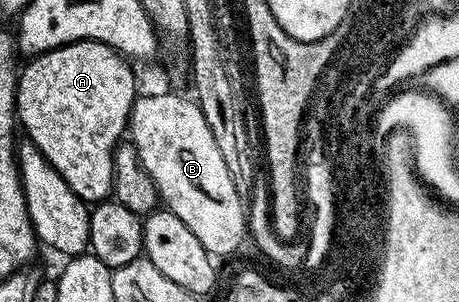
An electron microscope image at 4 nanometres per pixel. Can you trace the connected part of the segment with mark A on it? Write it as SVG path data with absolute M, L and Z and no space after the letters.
M80 39L78 43L69 43L65 47L56 47L50 51L44 51L42 55L32 56L29 63L20 68L17 76L17 113L16 118L19 120L19 127L26 131L28 142L34 143L43 153L43 157L71 185L71 189L79 196L86 205L96 205L102 201L108 200L113 193L113 153L117 150L117 144L122 142L129 126L129 114L133 108L133 103L139 97L136 89L134 68L127 62L126 56L117 51L114 47L108 47L107 44L101 43L98 39Z

